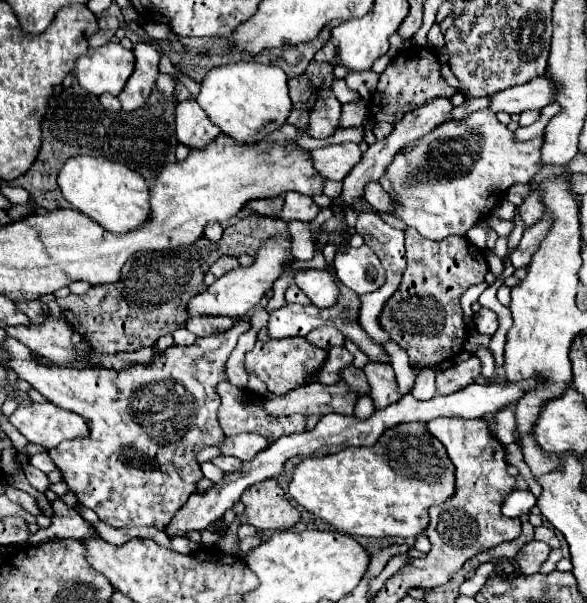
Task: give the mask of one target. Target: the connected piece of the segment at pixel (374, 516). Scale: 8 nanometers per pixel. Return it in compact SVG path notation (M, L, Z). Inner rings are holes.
M400 424L384 432L372 448L348 446L336 454L324 458L304 458L292 476L289 495L306 508L310 514L322 518L338 532L348 536L364 538L386 538L386 536L418 536L428 526L428 508L448 500L454 492L454 468L448 460L444 446L424 428L424 424Z

